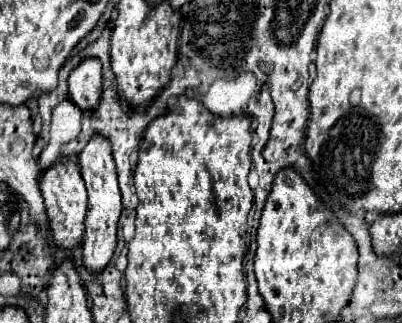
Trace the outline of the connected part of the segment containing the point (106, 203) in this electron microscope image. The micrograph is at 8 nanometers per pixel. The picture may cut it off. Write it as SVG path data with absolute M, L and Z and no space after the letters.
M94 136L88 146L82 150L78 156L80 168L82 168L82 178L86 182L88 190L88 210L86 210L86 232L82 238L82 264L90 274L98 274L106 268L110 262L114 248L116 248L116 224L122 212L122 198L120 198L120 188L118 188L118 178L116 178L116 168L112 160L112 148L106 138Z

